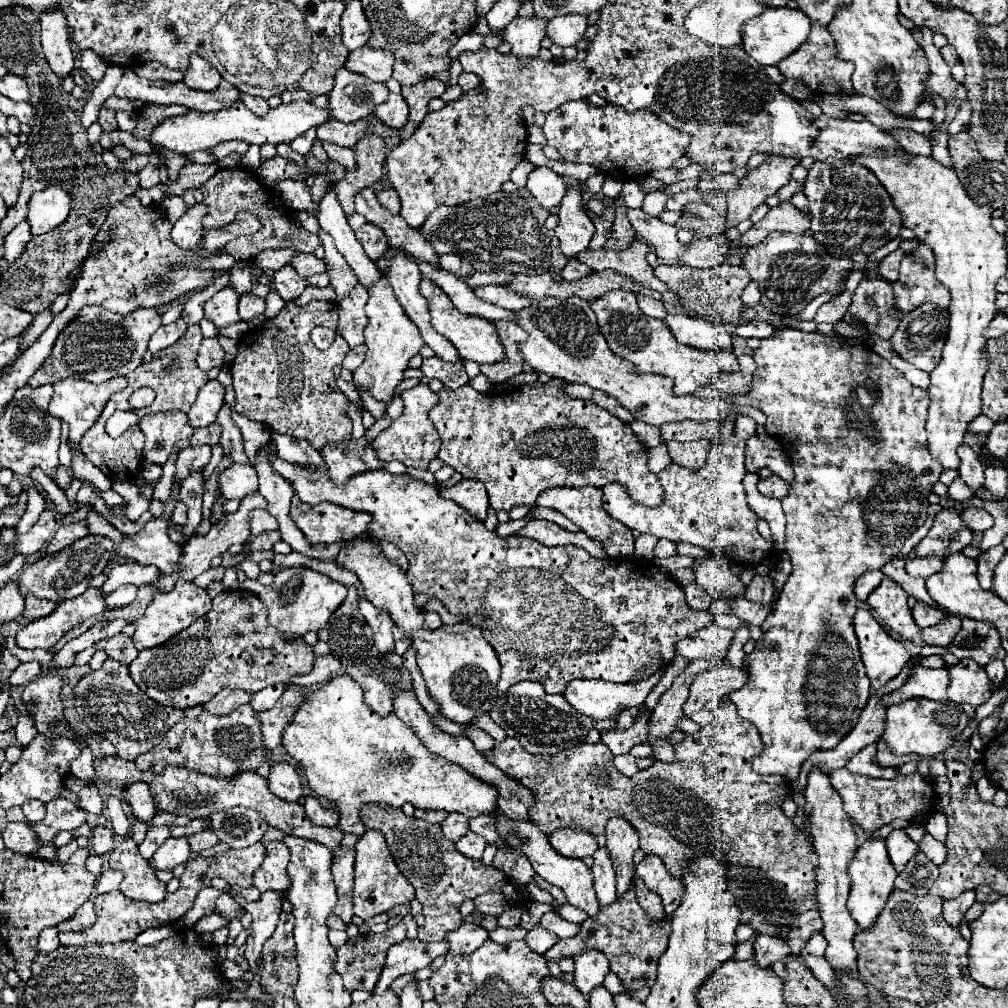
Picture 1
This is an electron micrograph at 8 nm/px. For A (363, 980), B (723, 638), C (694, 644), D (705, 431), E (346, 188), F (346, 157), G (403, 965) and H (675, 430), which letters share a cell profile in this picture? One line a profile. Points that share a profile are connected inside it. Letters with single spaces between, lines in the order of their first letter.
A
B C
D H
E
F
G

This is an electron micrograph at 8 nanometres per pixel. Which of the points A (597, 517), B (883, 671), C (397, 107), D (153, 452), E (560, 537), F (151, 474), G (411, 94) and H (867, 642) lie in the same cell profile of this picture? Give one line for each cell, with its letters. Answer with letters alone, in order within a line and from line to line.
A
B H
C
D
E
F
G

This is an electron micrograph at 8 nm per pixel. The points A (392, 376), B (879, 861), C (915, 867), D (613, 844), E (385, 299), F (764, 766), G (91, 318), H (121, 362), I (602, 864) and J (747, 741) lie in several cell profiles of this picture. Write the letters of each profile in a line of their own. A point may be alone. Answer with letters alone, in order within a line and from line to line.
A E
B
C
D
F
G H
I
J

